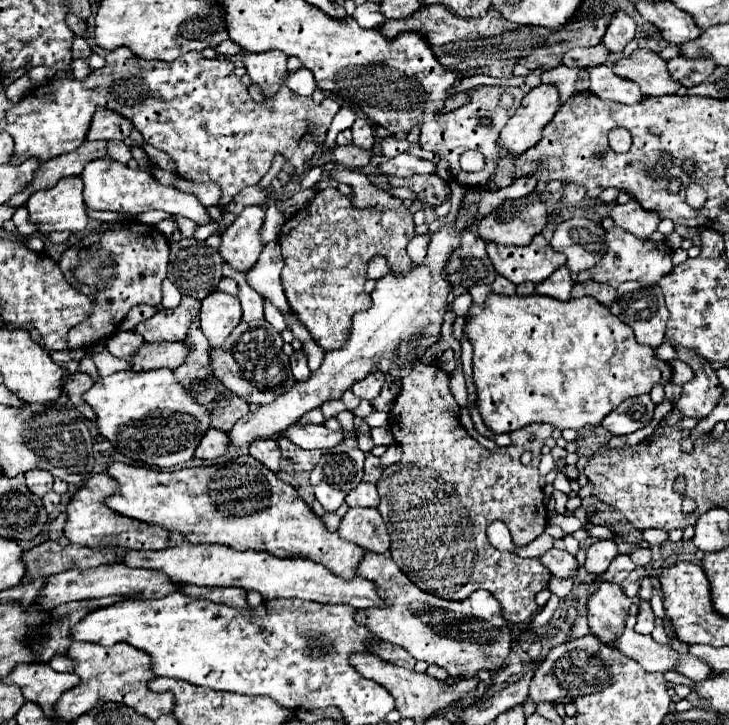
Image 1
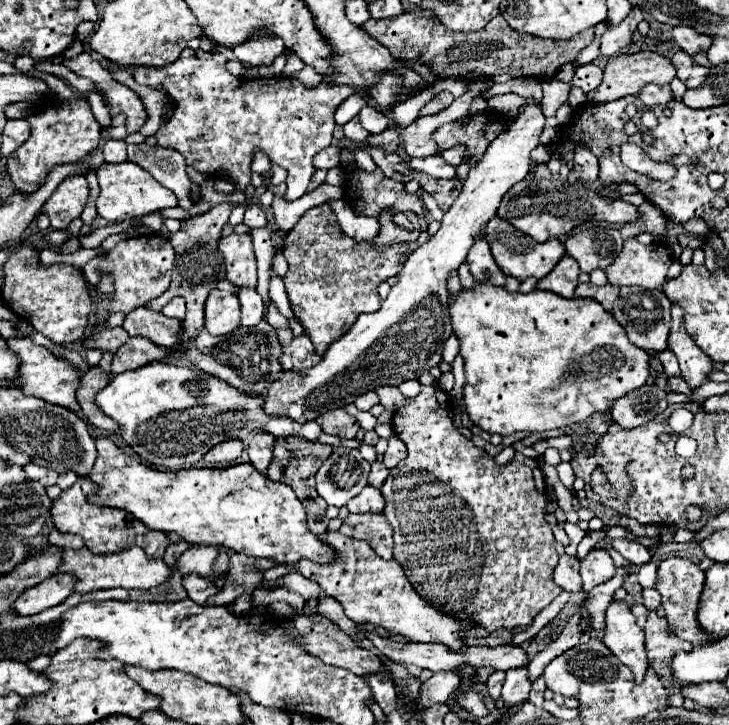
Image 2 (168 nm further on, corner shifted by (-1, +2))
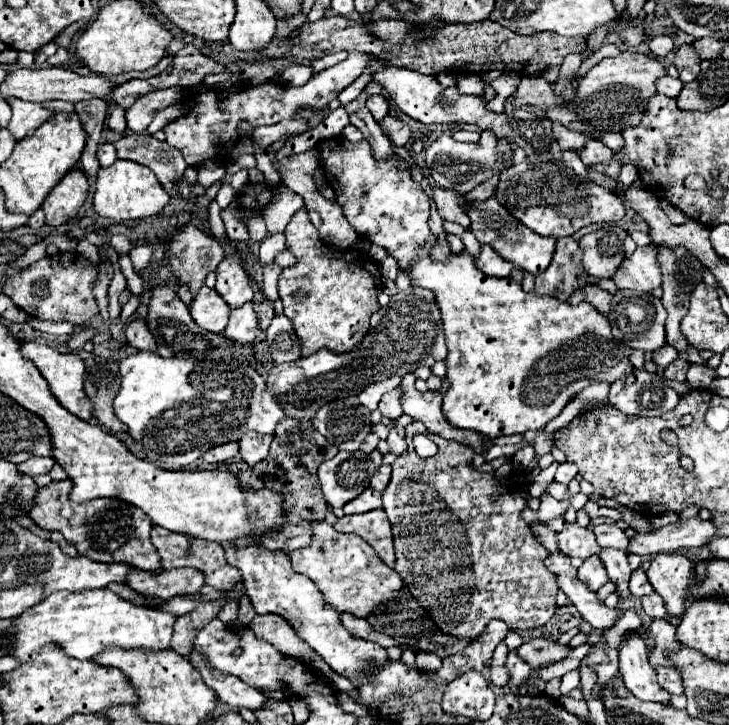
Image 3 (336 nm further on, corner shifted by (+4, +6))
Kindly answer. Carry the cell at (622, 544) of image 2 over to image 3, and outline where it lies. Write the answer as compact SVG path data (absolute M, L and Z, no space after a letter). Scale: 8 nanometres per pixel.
M601 523L601 525L595 525L595 527L591 527L591 529L593 529L593 533L595 533L599 545L627 551L629 539L625 537L623 529L619 529L617 525L613 525L613 523Z

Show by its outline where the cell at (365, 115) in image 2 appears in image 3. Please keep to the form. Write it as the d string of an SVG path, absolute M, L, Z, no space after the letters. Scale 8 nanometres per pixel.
M371 95L371 97L367 99L367 109L369 109L371 115L375 117L375 121L381 121L381 119L387 117L387 113L389 113L389 105L387 105L387 101L385 101L383 95Z

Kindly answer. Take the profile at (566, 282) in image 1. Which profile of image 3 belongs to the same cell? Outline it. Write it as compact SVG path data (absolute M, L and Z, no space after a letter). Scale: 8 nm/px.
M575 237L557 239L551 265L535 277L535 293L567 301L569 295L587 285L587 273L581 265L581 249Z

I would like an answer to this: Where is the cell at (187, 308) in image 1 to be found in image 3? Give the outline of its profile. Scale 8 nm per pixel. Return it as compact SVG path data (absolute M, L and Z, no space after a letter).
M133 317L131 323L127 325L127 343L137 347L139 351L157 351L157 341L155 341L155 335L151 333L149 325L145 319L139 319L139 317Z

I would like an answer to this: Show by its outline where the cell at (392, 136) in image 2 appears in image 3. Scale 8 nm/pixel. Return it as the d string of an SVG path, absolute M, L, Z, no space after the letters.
M387 115L385 119L382 119L378 123L381 129L383 129L383 133L391 139L393 145L405 147L405 145L409 143L409 139L411 139L411 129L409 129L409 125L403 123L401 119Z

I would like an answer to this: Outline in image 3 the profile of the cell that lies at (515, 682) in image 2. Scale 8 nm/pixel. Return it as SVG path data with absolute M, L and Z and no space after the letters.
M509 651L505 667L509 673L509 685L511 687L519 687L529 677L529 671L531 671L531 667L515 651Z

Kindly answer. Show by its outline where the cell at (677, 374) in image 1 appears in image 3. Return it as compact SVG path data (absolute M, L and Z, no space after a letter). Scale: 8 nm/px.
M663 345L663 349L657 349L655 353L653 353L653 361L659 365L659 367L667 367L667 365L671 365L675 359L679 357L679 353L671 347L671 345Z

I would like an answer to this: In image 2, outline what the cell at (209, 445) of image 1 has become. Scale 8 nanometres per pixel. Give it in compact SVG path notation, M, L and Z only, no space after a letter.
M232 439L232 441L224 441L216 447L212 447L206 455L204 455L204 461L210 465L210 467L216 467L216 465L222 465L222 463L232 463L236 461L240 455L242 455L242 441L238 439Z

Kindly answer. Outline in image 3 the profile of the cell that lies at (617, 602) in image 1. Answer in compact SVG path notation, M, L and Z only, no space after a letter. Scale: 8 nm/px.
M627 631L619 643L619 673L637 699L669 703L671 695L657 683L657 673L647 661L647 647L639 631Z

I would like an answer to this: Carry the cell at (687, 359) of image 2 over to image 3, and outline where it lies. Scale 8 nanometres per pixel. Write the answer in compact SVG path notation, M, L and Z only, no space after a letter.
M659 247L659 265L661 265L661 273L663 273L663 305L669 313L667 321L665 321L665 333L667 333L667 343L671 347L675 347L679 353L689 349L689 341L685 341L683 333L681 333L681 319L687 315L689 309L689 295L693 291L693 285L697 285L701 281L701 271L703 265L699 261L695 261L695 257L683 249L683 247L675 247L675 249L667 249L667 247Z

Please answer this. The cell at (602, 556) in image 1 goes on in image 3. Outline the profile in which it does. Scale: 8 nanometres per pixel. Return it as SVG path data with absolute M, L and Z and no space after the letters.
M589 557L587 561L583 561L583 565L579 567L579 575L577 575L591 591L597 591L599 587L603 587L609 577L607 571L603 569L603 563L599 557Z

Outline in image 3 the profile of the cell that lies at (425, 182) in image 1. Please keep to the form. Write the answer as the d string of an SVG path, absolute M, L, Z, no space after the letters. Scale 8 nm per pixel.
M431 187L429 189L429 197L435 201L437 211L443 219L447 221L455 221L463 227L469 227L469 217L465 215L465 211L459 205L459 195L455 191L449 189L439 189L439 187Z

